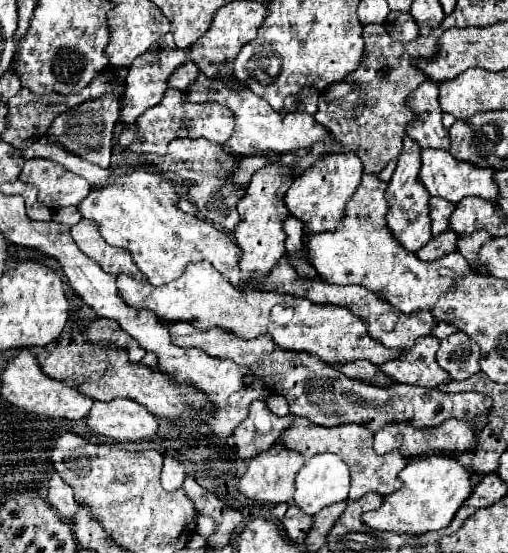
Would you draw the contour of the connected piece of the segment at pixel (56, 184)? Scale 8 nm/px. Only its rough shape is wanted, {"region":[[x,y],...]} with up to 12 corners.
{"region":[[49,159],[25,161],[19,179],[53,211],[79,205],[83,177]]}

